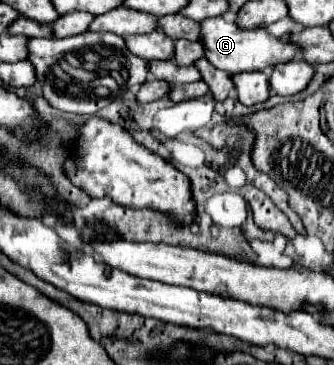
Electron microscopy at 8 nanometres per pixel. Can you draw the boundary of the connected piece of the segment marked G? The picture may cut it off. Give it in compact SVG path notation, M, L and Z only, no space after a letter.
M222 16L220 18L204 18L204 22L200 22L200 42L204 44L204 56L216 68L220 68L228 74L236 74L236 72L244 72L244 70L248 70L248 72L264 70L264 68L272 68L276 64L300 58L298 46L284 42L282 38L274 38L274 36L266 34L264 28L240 30L234 22L226 22Z

